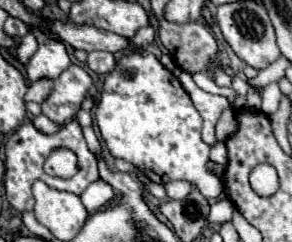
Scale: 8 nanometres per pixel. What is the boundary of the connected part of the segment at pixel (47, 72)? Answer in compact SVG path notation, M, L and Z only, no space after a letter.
M32 29L32 33L38 39L38 51L28 61L26 77L30 81L36 81L40 77L56 79L72 63L68 53L66 53L66 45L56 41L52 35L46 35L38 29Z

